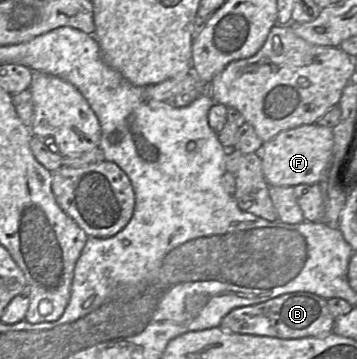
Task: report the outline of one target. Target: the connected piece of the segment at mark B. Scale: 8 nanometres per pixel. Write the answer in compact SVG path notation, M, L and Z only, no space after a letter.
M309 292L287 293L256 305L236 308L223 318L220 326L234 333L281 339L319 337L334 329L335 318L329 311L327 301Z

